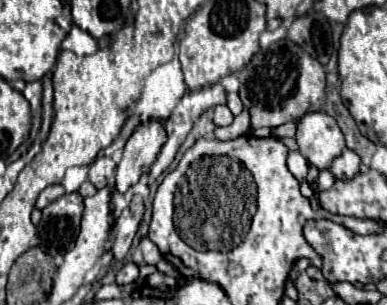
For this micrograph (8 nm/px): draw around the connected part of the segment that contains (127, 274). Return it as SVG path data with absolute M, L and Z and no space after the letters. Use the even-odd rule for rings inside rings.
M126 263L118 275L116 275L116 283L118 285L128 285L128 283L134 283L138 279L138 267L136 263Z

